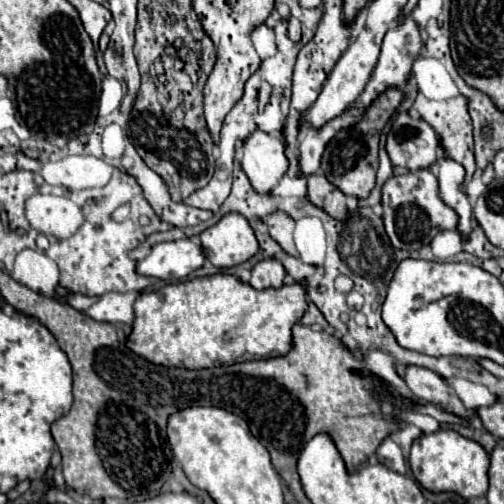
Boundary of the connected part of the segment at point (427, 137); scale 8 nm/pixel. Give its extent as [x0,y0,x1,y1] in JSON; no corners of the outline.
[386,113,440,171]

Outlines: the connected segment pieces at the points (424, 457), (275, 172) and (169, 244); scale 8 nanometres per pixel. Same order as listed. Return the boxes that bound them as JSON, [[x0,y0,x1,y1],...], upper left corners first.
[[410,429,488,499],[242,131,288,193],[136,239,206,281]]

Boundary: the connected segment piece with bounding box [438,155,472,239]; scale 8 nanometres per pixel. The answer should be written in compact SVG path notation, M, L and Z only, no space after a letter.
M446 155L442 157L438 181L440 181L440 197L442 201L452 207L458 213L458 233L462 239L468 239L472 231L472 205L468 203L468 197L462 193L462 179L464 169L456 161L450 161Z

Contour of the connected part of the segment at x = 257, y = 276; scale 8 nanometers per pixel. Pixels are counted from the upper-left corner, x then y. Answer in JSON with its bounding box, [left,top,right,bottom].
[250,259,286,289]

